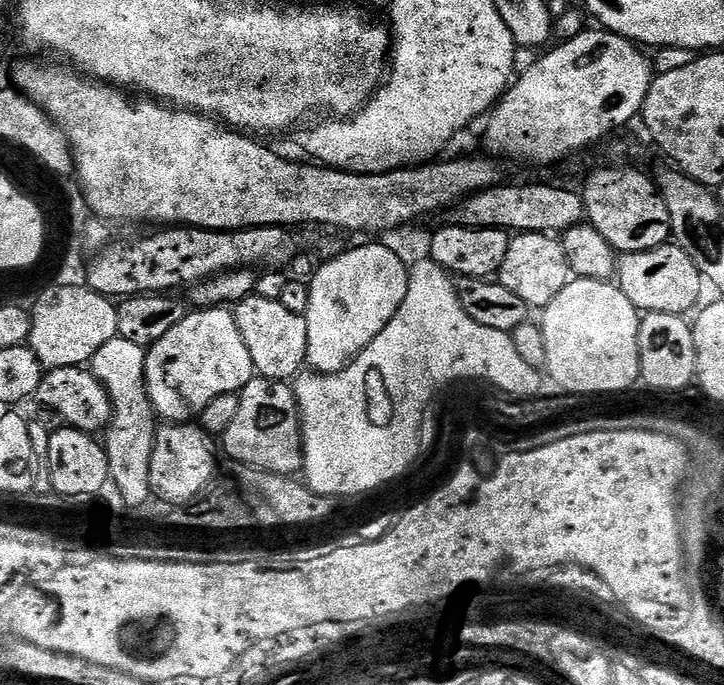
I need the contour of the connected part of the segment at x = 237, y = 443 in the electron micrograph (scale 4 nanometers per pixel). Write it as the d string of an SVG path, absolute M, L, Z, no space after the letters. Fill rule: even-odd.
M254 376L244 391L244 402L239 406L237 417L222 437L222 450L235 463L245 464L260 471L280 476L297 475L303 469L303 436L301 434L300 413L295 391L285 381L270 380Z

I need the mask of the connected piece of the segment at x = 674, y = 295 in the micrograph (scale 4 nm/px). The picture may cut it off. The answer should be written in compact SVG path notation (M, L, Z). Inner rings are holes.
M675 242L663 244L654 250L623 253L616 265L615 279L622 294L630 298L632 305L641 314L657 312L684 316L701 303L700 291L706 288L704 277L698 266L694 266L694 258L690 258L690 254L686 254L686 250L682 250Z

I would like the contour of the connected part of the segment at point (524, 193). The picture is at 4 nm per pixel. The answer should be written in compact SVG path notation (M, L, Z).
M510 184L475 192L467 197L455 209L455 223L461 228L500 228L509 234L522 232L546 232L549 234L563 234L574 226L585 223L584 198L579 191L571 192L568 188L559 188L556 184Z

